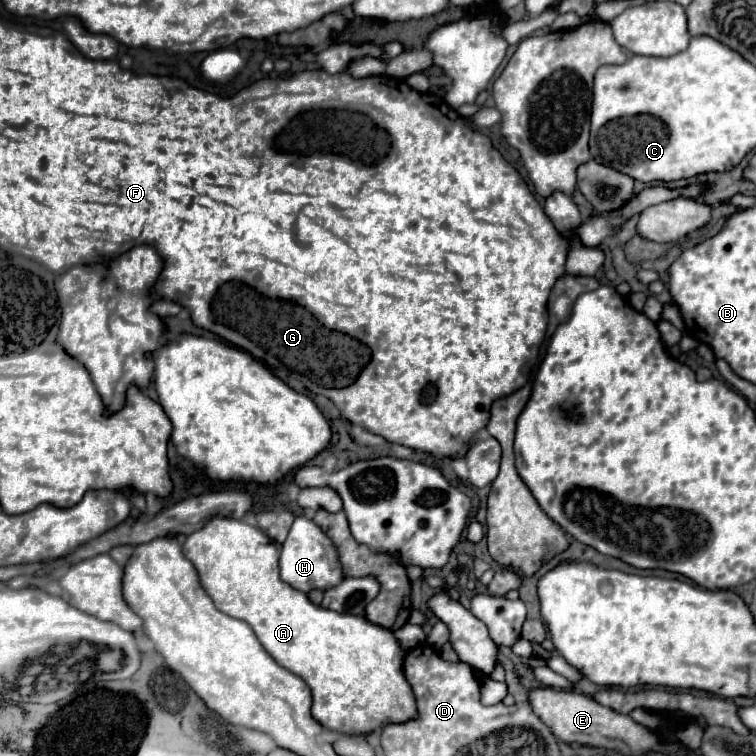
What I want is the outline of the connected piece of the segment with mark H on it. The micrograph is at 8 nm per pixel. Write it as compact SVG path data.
M303 515L297 517L289 529L289 535L281 549L279 567L281 567L281 579L289 583L293 589L299 589L303 593L309 593L311 589L327 591L345 579L337 547L311 519Z

